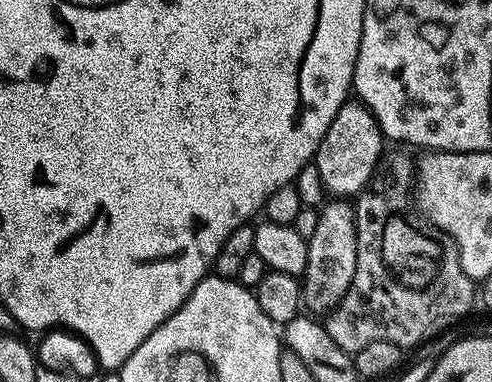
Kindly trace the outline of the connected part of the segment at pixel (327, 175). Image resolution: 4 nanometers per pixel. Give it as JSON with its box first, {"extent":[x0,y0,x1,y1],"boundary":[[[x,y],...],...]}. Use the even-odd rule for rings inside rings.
{"extent":[313,102,385,198],"boundary":[[[348,102],[333,118],[325,138],[317,150],[313,163],[321,174],[321,182],[328,193],[335,198],[354,198],[367,185],[375,173],[379,157],[384,155],[385,137],[375,123],[374,116],[359,102]],[[355,103],[355,104],[354,104]],[[348,196],[348,197],[347,197]]]}

